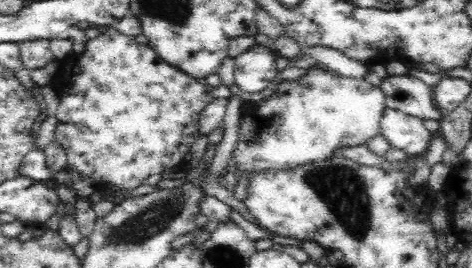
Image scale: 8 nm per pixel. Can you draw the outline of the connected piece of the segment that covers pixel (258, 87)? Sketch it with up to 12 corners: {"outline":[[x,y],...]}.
{"outline":[[255,44],[235,59],[235,84],[261,92],[277,74],[276,51]]}

